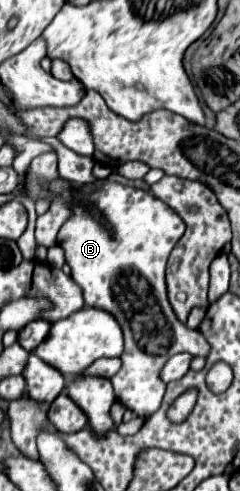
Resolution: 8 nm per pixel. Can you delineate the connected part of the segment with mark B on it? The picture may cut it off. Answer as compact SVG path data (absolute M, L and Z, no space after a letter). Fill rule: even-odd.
M96 180L88 194L82 188L74 188L70 190L70 196L72 196L72 202L70 202L72 214L58 232L58 246L66 254L66 262L72 268L72 278L84 292L86 306L110 312L120 324L124 332L124 352L120 356L122 368L112 378L114 392L116 392L116 398L126 408L130 408L142 420L146 420L162 404L166 384L160 380L160 370L168 362L168 358L180 352L188 352L192 356L206 356L210 350L206 338L198 330L190 330L176 318L176 314L170 308L168 296L166 296L166 282L164 282L166 262L168 262L172 248L182 238L186 224L174 214L170 206L160 202L150 192L134 188L134 186L124 186L114 180ZM88 204L92 204L94 210L98 210L100 216L112 226L110 230L104 228L104 224L96 216L90 214L90 210L86 208Z

